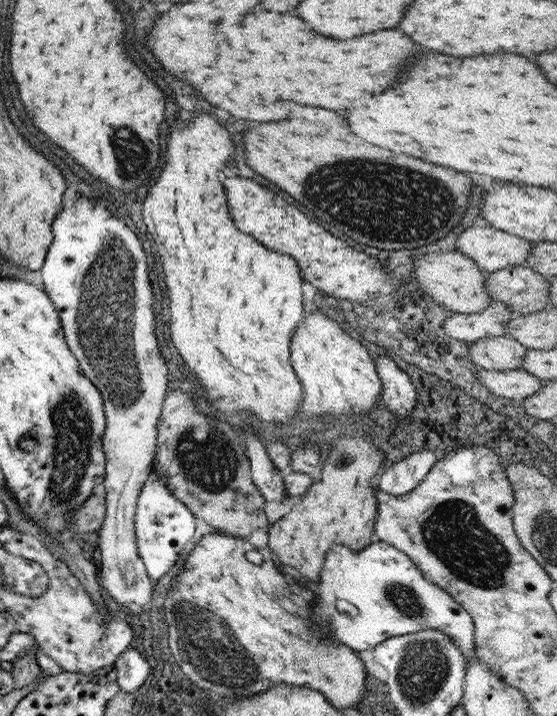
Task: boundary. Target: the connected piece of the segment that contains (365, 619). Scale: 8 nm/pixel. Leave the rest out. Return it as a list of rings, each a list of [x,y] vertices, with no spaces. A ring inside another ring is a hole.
[[[371,540],[367,546],[362,546],[359,552],[342,544],[334,544],[324,554],[323,564],[319,573],[318,594],[312,595],[310,626],[321,637],[330,642],[340,642],[355,652],[374,648],[387,638],[403,636],[418,630],[439,629],[445,636],[453,640],[466,660],[466,664],[473,658],[474,626],[469,614],[457,606],[452,596],[449,596],[440,586],[433,584],[414,565],[413,559],[397,550],[386,542]]]

